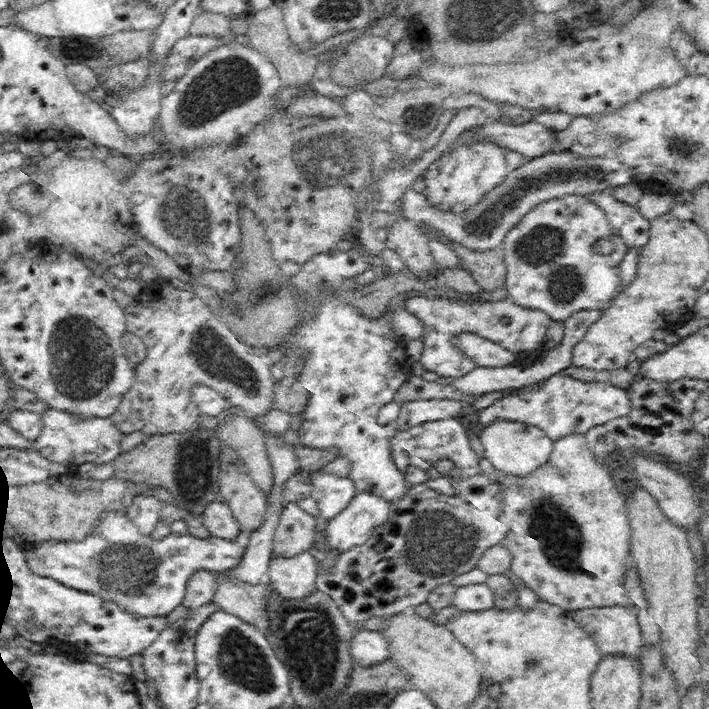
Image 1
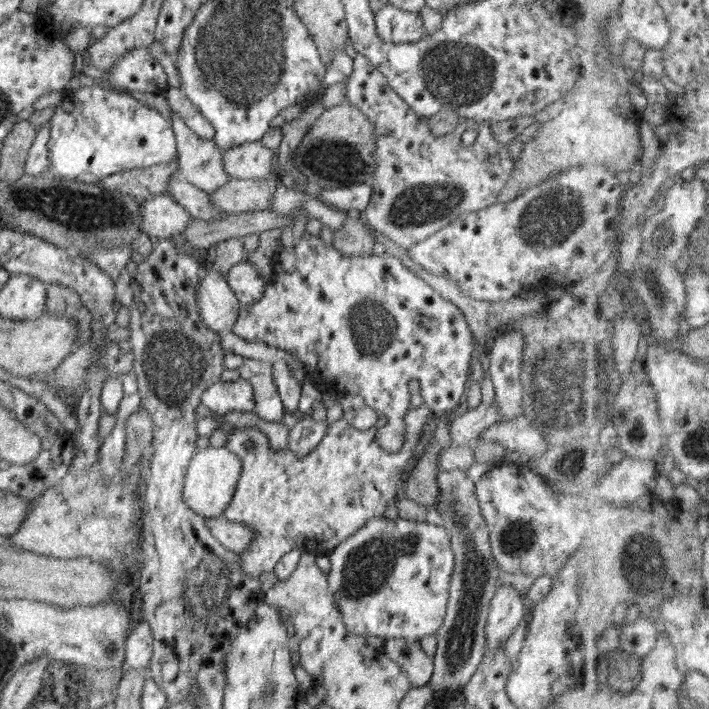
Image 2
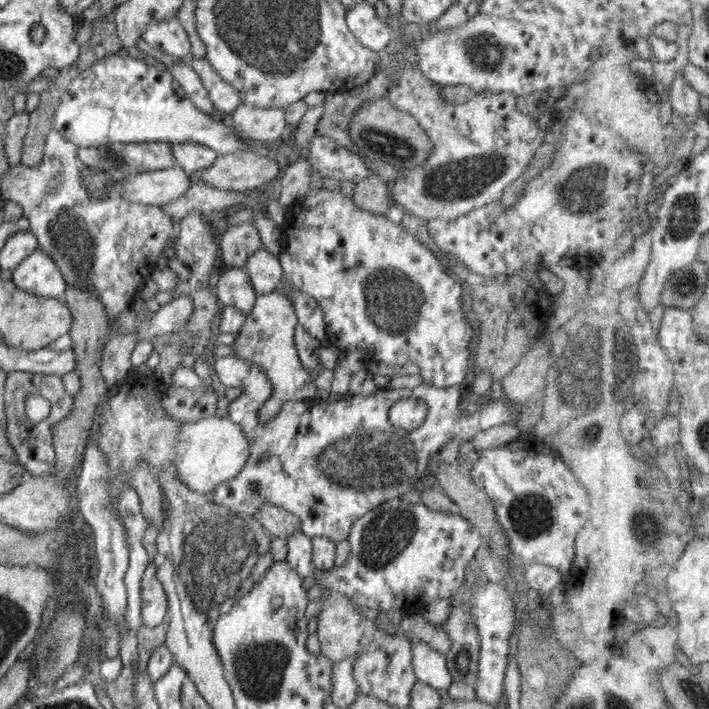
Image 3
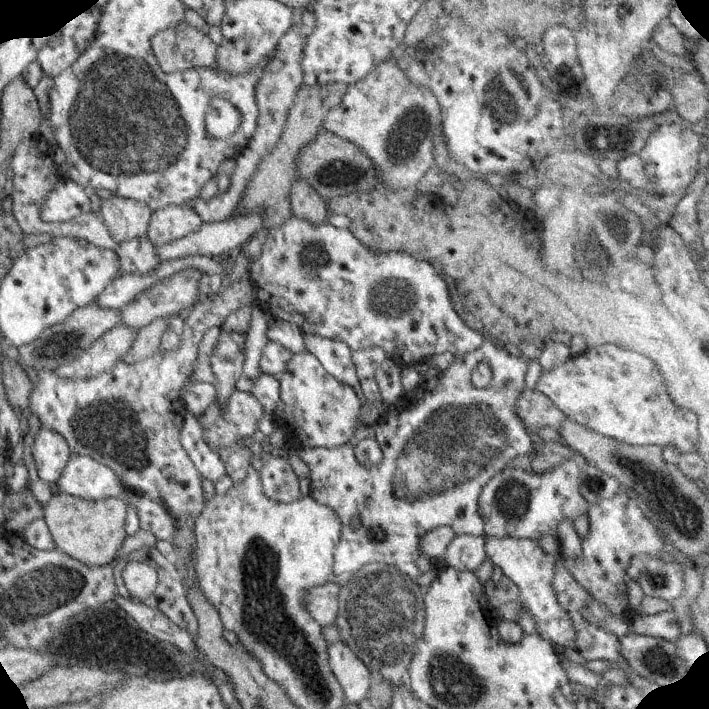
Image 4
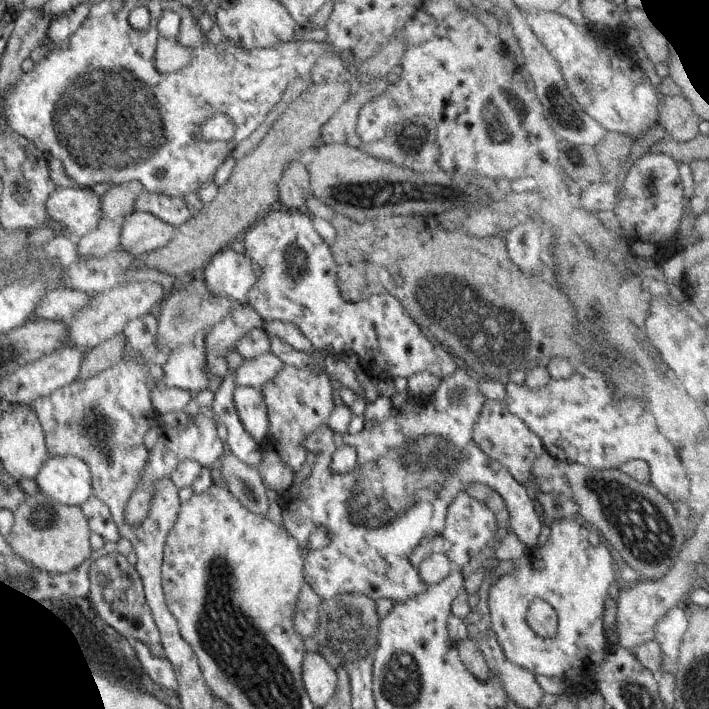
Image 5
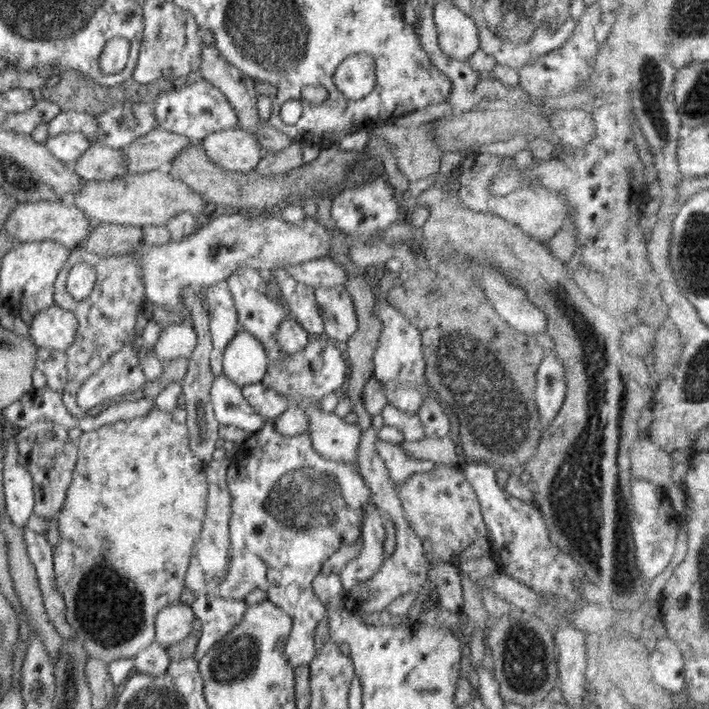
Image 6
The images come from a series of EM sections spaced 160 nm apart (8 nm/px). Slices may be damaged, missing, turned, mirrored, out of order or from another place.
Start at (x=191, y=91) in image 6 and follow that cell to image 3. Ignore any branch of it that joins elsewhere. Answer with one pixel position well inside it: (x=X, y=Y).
(x=168, y=35)

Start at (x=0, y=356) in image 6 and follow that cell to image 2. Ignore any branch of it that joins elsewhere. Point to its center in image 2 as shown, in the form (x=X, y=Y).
(x=23, y=348)

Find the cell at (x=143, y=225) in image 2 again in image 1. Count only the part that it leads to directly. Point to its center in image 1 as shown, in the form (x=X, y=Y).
(x=292, y=577)

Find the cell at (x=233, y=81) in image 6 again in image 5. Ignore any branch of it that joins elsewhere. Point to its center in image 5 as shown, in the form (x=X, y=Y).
(x=173, y=212)

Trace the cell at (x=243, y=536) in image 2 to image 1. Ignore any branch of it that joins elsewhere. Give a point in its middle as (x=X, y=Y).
(x=565, y=529)

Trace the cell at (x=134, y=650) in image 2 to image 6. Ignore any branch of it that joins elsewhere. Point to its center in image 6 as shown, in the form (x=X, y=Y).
(x=174, y=624)

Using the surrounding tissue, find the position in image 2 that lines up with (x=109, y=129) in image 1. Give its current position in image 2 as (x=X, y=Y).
(x=651, y=177)

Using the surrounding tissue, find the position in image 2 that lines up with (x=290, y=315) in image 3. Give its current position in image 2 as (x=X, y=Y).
(x=272, y=344)

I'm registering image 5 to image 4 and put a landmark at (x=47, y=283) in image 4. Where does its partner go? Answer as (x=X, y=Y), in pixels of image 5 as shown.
(x=27, y=279)

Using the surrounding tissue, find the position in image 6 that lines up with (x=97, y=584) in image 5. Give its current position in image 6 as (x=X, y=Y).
(x=25, y=429)

